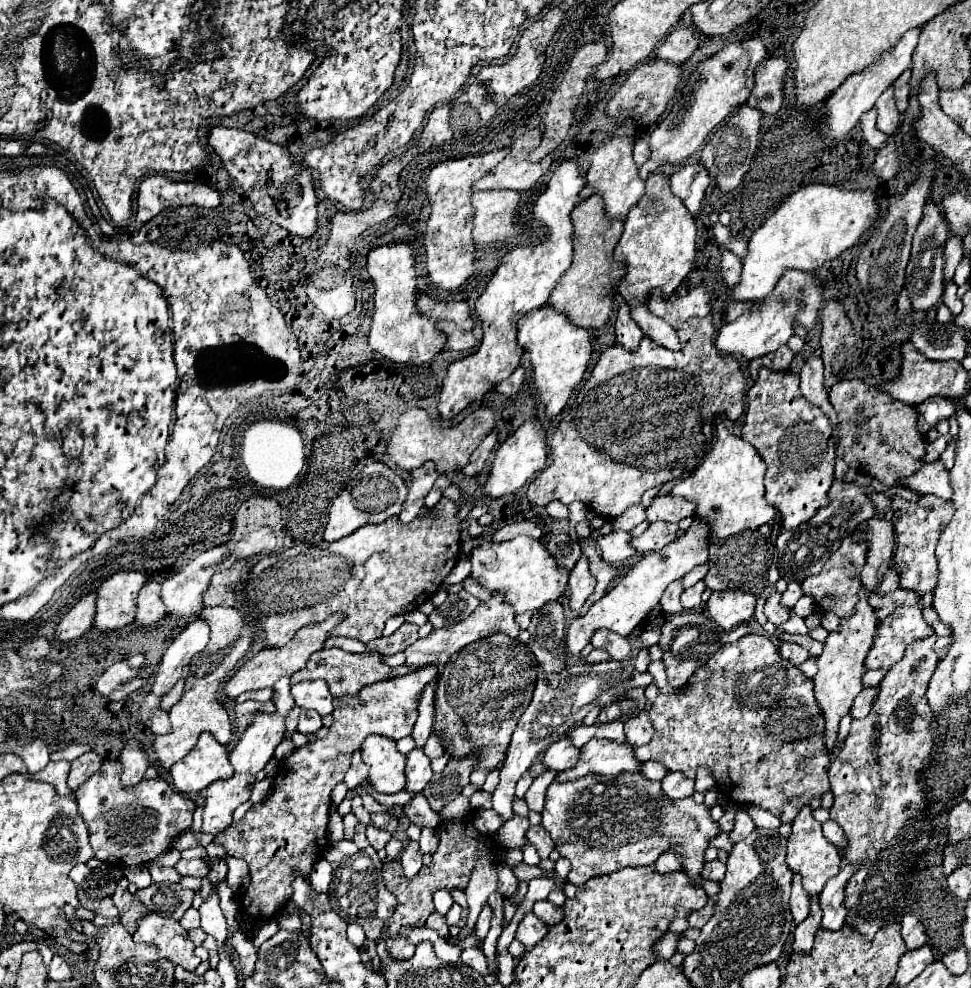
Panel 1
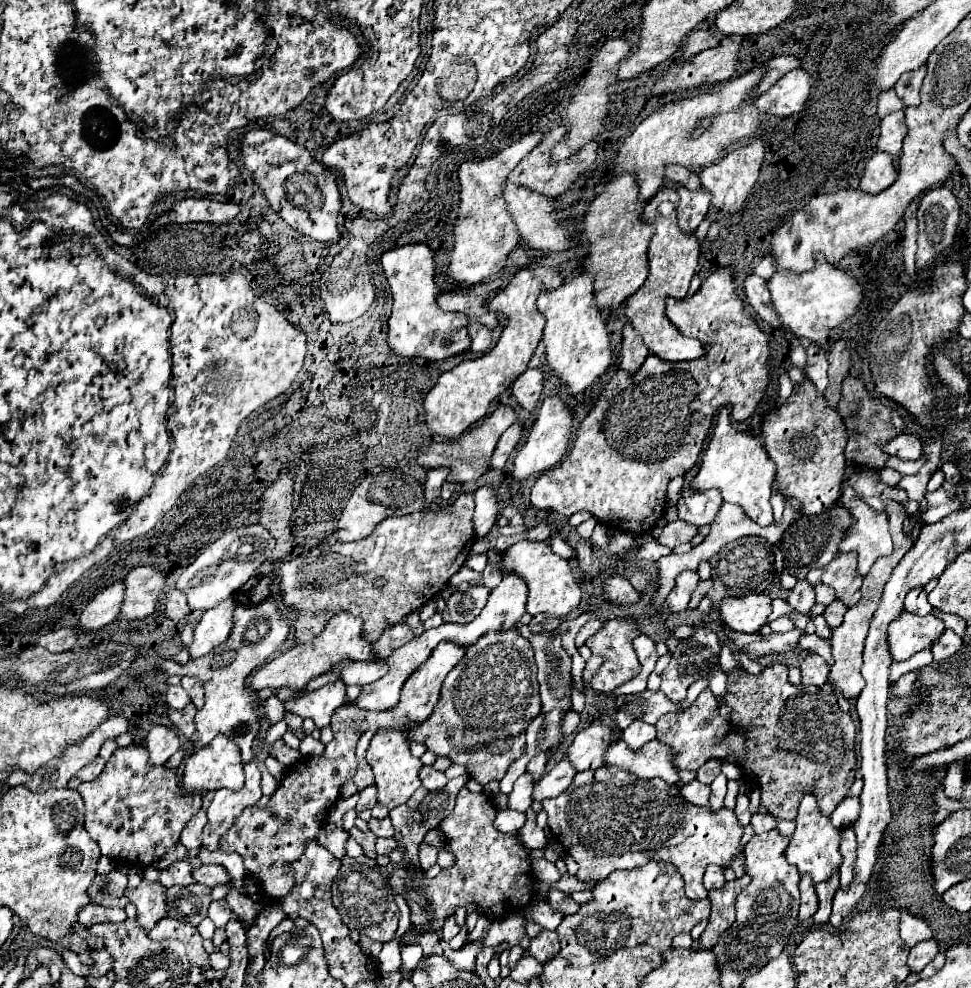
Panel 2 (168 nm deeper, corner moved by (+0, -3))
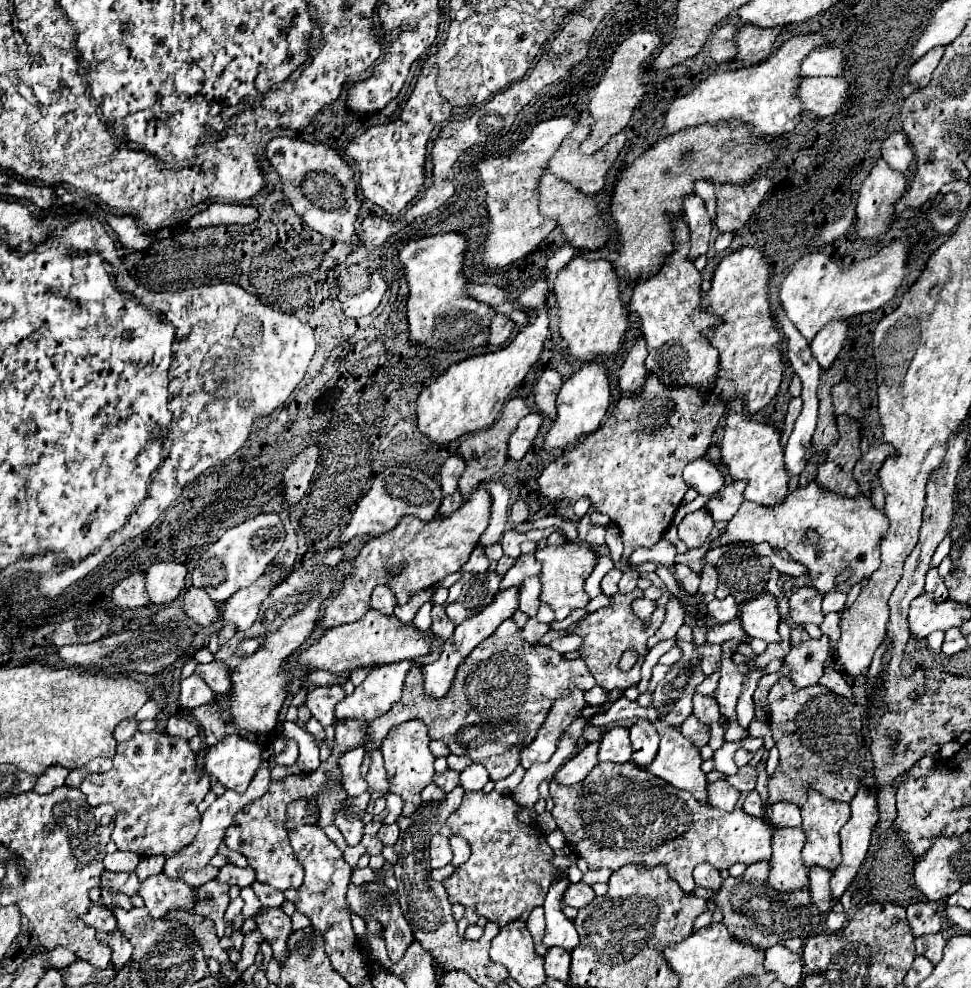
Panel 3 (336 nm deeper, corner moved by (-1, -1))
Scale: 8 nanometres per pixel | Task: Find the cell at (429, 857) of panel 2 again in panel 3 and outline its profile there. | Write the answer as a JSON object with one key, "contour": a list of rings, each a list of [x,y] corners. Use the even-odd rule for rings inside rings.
{"contour":[[[434,835],[432,841],[430,841],[430,863],[432,863],[432,869],[444,867],[450,861],[452,861],[452,849],[450,849],[448,837]]]}

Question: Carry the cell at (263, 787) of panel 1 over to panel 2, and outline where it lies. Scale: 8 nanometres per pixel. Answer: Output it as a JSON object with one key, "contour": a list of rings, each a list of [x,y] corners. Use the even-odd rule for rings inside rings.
{"contour":[[[269,599],[253,607],[241,605],[233,611],[233,635],[229,635],[229,641],[225,641],[225,645],[219,645],[217,649],[213,649],[213,653],[207,653],[205,657],[193,659],[177,667],[179,671],[197,677],[205,689],[205,705],[197,709],[197,715],[193,719],[193,725],[197,729],[197,739],[193,741],[193,749],[205,747],[217,733],[223,733],[225,737],[233,739],[233,743],[241,749],[243,761],[255,759],[259,761],[263,795],[273,795],[278,782],[268,771],[264,760],[259,759],[253,752],[253,739],[259,731],[259,721],[257,721],[257,703],[253,691],[247,687],[247,677],[251,671],[259,669],[261,665],[265,665],[269,659],[275,657],[277,649],[287,639],[287,635],[289,635],[289,621],[285,621],[281,605]]]}

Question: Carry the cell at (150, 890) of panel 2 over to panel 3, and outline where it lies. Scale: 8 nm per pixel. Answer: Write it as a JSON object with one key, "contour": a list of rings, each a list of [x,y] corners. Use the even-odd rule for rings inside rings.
{"contour":[[[164,873],[142,881],[140,897],[154,919],[164,917],[172,909],[190,911],[194,907],[194,887],[186,885],[184,881],[168,879]]]}

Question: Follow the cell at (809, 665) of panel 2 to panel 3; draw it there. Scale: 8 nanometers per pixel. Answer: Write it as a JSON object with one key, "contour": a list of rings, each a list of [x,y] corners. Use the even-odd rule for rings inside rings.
{"contour":[[[826,667],[824,675],[822,675],[822,679],[820,679],[820,685],[824,685],[824,687],[832,689],[834,693],[838,693],[838,695],[842,695],[842,697],[850,699],[850,701],[854,699],[852,691],[850,691],[850,685],[846,683],[844,675],[842,675],[842,673],[838,673],[838,671],[834,671],[834,669],[830,669],[830,667]]]}

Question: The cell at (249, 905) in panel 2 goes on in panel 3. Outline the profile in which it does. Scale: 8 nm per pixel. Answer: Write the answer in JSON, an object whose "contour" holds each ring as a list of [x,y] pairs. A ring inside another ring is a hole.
{"contour":[[[262,907],[254,917],[258,923],[258,931],[268,939],[268,943],[274,949],[274,959],[278,959],[278,963],[282,965],[288,955],[286,941],[292,935],[290,917],[280,907],[274,907],[274,909]]]}

